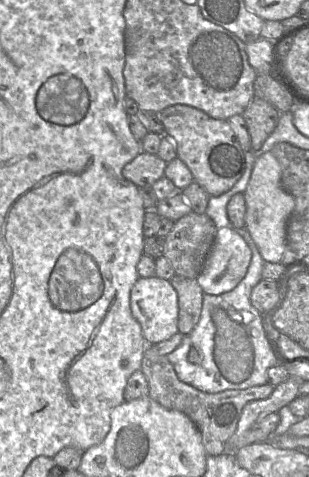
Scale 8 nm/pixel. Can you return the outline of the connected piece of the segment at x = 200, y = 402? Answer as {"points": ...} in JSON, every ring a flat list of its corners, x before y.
{"points":[[148,344,141,363,141,371,145,375,149,396,169,410,177,410,186,414,201,433,202,443,208,456,221,455,228,450,228,441,235,433,245,405,254,400,268,398,274,386,266,383,246,389,231,389,218,393,205,393,182,382,166,355,160,355,153,344]]}

